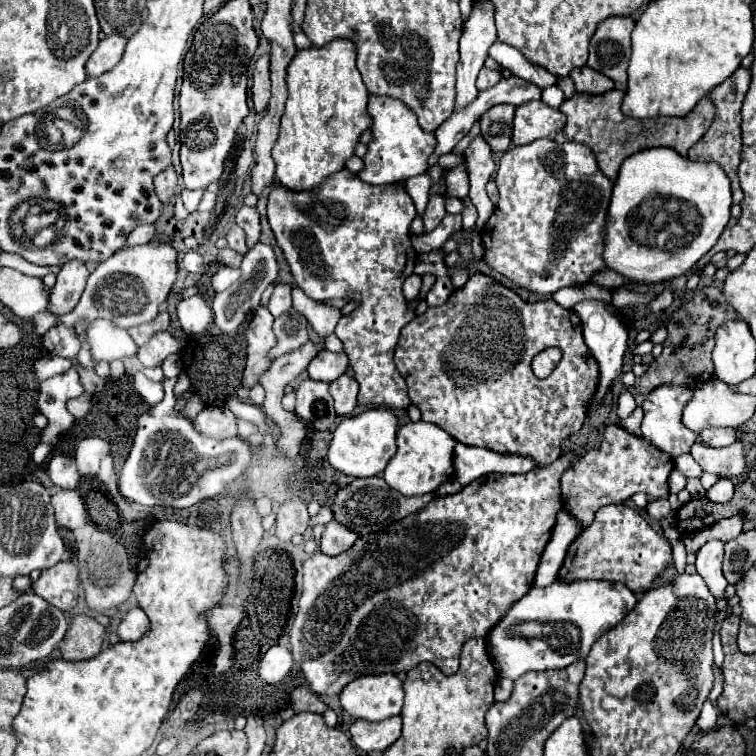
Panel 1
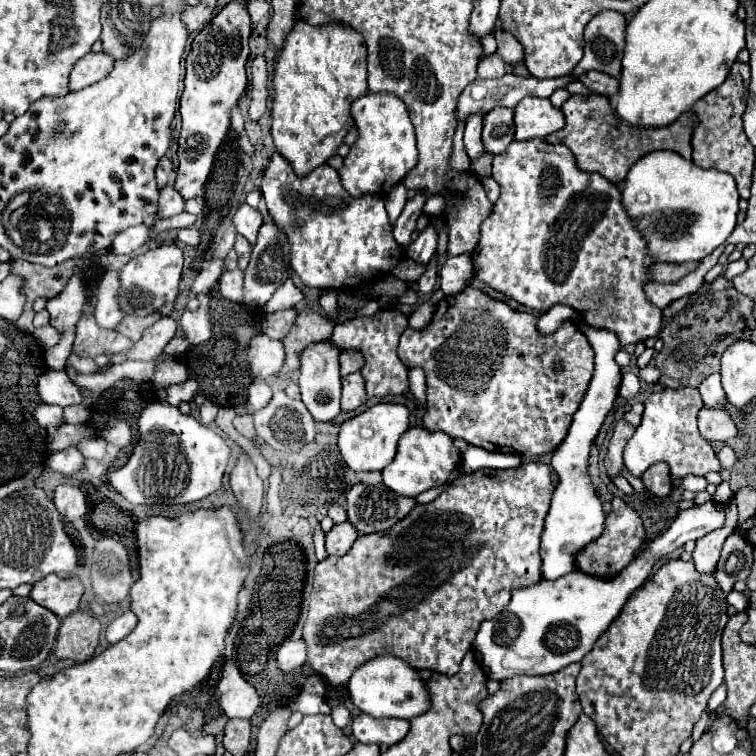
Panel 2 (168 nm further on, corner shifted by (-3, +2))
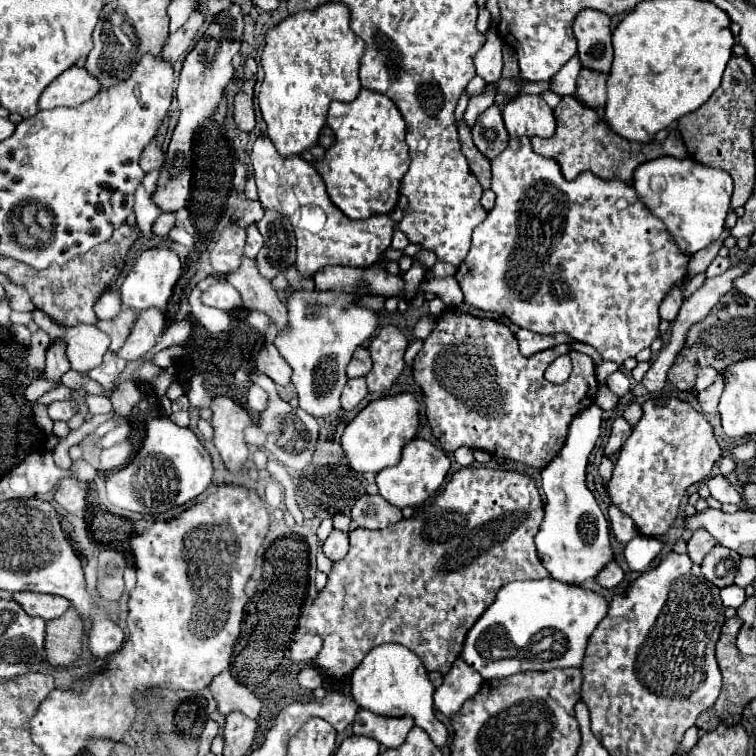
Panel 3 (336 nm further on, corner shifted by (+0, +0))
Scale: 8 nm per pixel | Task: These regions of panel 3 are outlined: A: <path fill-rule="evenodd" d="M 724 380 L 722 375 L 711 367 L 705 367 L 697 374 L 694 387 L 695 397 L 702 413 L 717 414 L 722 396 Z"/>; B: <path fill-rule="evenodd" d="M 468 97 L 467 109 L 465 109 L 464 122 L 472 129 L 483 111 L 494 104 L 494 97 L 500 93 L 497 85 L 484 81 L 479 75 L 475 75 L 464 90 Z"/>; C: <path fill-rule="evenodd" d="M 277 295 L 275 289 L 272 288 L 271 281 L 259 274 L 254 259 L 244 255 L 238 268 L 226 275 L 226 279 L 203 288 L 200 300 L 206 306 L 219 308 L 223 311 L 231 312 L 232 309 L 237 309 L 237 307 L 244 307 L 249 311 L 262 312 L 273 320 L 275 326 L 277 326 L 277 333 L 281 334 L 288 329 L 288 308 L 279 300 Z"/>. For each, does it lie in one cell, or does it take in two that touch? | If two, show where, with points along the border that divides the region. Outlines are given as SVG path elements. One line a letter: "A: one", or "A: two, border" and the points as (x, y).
A: two, border (718, 373), (705, 389), (695, 392)
B: two, border (494, 96), (489, 87), (481, 93), (468, 98)
C: two, border (226, 278), (240, 294), (243, 306)

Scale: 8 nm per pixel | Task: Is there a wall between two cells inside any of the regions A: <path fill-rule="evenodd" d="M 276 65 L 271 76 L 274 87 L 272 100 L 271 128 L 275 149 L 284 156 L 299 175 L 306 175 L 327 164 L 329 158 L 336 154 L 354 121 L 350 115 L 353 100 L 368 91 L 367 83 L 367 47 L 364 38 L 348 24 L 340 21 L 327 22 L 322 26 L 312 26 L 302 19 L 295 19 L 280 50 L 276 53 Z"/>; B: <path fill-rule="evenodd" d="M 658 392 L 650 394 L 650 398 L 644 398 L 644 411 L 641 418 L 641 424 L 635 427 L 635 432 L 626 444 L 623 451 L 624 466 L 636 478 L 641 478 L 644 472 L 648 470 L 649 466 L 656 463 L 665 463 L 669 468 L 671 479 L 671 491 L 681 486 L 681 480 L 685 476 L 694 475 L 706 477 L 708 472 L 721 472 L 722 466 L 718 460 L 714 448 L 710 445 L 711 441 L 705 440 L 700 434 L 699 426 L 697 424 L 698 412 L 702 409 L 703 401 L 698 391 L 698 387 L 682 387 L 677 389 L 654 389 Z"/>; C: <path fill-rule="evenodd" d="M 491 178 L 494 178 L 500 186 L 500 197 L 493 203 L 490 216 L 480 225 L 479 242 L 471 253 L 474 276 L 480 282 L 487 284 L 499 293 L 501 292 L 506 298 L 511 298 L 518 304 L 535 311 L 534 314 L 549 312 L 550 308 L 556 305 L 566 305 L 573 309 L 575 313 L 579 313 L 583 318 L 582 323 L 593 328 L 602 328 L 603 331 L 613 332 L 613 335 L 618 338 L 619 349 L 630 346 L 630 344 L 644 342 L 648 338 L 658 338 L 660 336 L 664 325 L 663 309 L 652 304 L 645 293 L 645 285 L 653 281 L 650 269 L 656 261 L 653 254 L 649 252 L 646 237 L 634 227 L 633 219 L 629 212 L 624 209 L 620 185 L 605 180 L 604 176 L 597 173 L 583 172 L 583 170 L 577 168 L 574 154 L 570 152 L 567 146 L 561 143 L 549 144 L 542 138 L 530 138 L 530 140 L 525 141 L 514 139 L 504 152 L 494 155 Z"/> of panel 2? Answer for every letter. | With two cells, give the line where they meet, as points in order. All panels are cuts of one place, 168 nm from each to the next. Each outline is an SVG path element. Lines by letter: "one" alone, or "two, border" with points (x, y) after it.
A: one
B: one
C: one

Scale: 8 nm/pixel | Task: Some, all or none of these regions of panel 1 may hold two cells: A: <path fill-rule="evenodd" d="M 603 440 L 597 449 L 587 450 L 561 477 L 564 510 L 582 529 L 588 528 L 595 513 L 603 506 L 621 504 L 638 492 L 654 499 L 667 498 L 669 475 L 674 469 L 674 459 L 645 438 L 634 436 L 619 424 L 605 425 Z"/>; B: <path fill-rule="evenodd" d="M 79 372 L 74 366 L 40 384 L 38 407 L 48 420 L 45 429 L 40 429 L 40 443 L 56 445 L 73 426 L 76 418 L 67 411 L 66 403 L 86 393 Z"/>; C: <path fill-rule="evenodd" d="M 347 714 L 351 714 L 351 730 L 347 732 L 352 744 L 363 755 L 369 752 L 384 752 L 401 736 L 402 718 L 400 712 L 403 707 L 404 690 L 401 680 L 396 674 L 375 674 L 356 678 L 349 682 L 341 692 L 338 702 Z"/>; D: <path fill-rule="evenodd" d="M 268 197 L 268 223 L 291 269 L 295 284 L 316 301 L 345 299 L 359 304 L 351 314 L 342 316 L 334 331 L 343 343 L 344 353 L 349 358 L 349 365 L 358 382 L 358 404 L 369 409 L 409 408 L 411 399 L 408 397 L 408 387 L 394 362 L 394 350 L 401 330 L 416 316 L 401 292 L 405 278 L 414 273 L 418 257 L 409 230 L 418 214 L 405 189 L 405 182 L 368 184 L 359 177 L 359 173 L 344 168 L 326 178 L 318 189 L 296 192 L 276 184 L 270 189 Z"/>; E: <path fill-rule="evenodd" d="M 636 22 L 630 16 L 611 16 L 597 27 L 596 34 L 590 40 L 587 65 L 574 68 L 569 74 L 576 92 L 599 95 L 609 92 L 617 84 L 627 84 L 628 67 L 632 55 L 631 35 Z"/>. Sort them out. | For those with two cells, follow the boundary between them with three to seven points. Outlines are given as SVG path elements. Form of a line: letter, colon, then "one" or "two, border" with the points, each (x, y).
A: one
B: one
C: two, border (399, 715), (391, 715), (378, 721), (362, 718), (351, 720)
D: one
E: two, border (585, 65), (603, 73), (614, 82)

